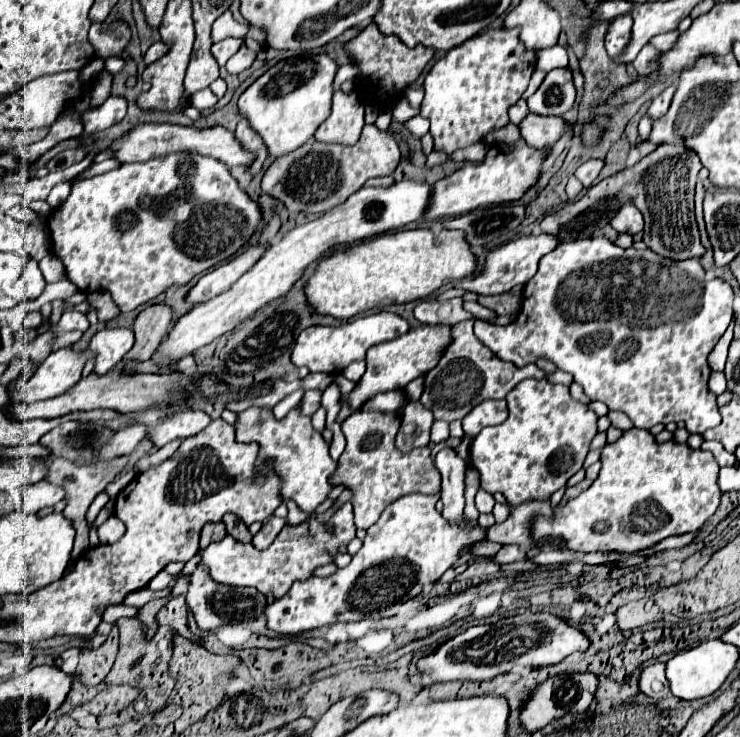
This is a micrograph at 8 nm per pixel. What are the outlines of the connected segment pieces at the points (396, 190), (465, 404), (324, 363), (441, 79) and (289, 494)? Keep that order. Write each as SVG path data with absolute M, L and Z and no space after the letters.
M402 180L388 188L360 188L354 196L350 196L338 208L322 214L320 218L300 224L290 230L278 244L272 244L264 256L244 274L240 276L226 292L194 306L188 314L184 314L174 328L170 330L168 338L160 344L158 352L162 356L160 366L176 362L182 356L192 354L194 350L210 344L214 338L230 332L238 326L246 316L254 314L258 308L284 296L292 284L304 274L308 264L316 262L322 254L338 244L356 244L366 238L384 234L388 230L398 230L410 222L416 222L424 216L426 208L432 200L432 184L416 182L416 180Z
M466 320L466 322L458 322L454 326L454 330L452 330L454 342L448 346L448 350L444 352L438 366L426 374L426 384L424 384L420 402L434 412L436 420L446 420L446 422L462 420L482 400L488 400L488 398L502 400L518 382L526 380L526 378L536 378L536 380L546 378L554 384L564 384L564 386L570 386L574 382L572 376L562 370L546 374L536 364L518 368L510 362L498 360L498 356L494 356L486 346L482 346L482 342L474 336L472 322L474 320Z
M380 310L380 312L372 312L372 314L366 314L366 316L360 316L356 320L350 320L350 322L344 322L340 326L310 326L306 328L298 340L296 340L296 346L292 350L292 364L296 368L302 368L306 366L310 372L326 372L326 374L340 374L350 362L354 360L364 360L366 356L366 350L374 344L380 344L380 342L386 342L386 340L394 340L402 334L406 334L410 330L410 324L400 318L398 314L392 314L392 312L386 312L386 310Z
M490 28L480 32L478 36L466 40L458 48L452 48L442 56L440 60L434 62L430 72L426 74L424 88L426 96L422 102L422 116L430 120L430 134L434 138L434 150L442 150L448 156L464 146L480 142L492 128L500 128L508 124L508 108L516 104L522 96L522 92L528 88L528 80L534 72L536 66L536 52L526 50L524 44L520 42L520 32L518 28Z
M300 404L288 412L286 418L276 420L270 408L248 408L238 412L236 416L236 442L256 442L260 446L260 454L256 460L256 472L264 474L266 464L270 462L272 472L282 480L280 496L284 502L294 500L296 506L304 512L312 512L318 504L322 504L332 490L328 484L328 476L336 468L336 462L328 454L328 444L322 440L320 432L316 432L310 424L310 416L300 414Z

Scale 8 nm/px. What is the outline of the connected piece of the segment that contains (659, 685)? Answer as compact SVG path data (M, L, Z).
M656 662L656 664L646 666L646 668L640 672L638 688L640 688L640 692L644 692L646 696L650 696L650 698L654 698L654 700L658 700L658 698L662 698L664 694L668 694L670 688L668 688L668 684L666 684L664 664L662 664L662 662Z

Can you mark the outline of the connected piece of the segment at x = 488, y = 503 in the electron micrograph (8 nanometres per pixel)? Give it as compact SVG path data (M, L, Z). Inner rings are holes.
M480 488L479 496L476 496L475 505L482 514L490 514L492 508L494 508L494 496Z

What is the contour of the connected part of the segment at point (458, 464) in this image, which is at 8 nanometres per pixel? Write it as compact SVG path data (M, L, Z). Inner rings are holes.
M452 448L438 452L434 462L442 476L442 502L444 502L442 516L450 522L460 522L464 512L466 464L462 458L456 456L456 452L452 452Z

